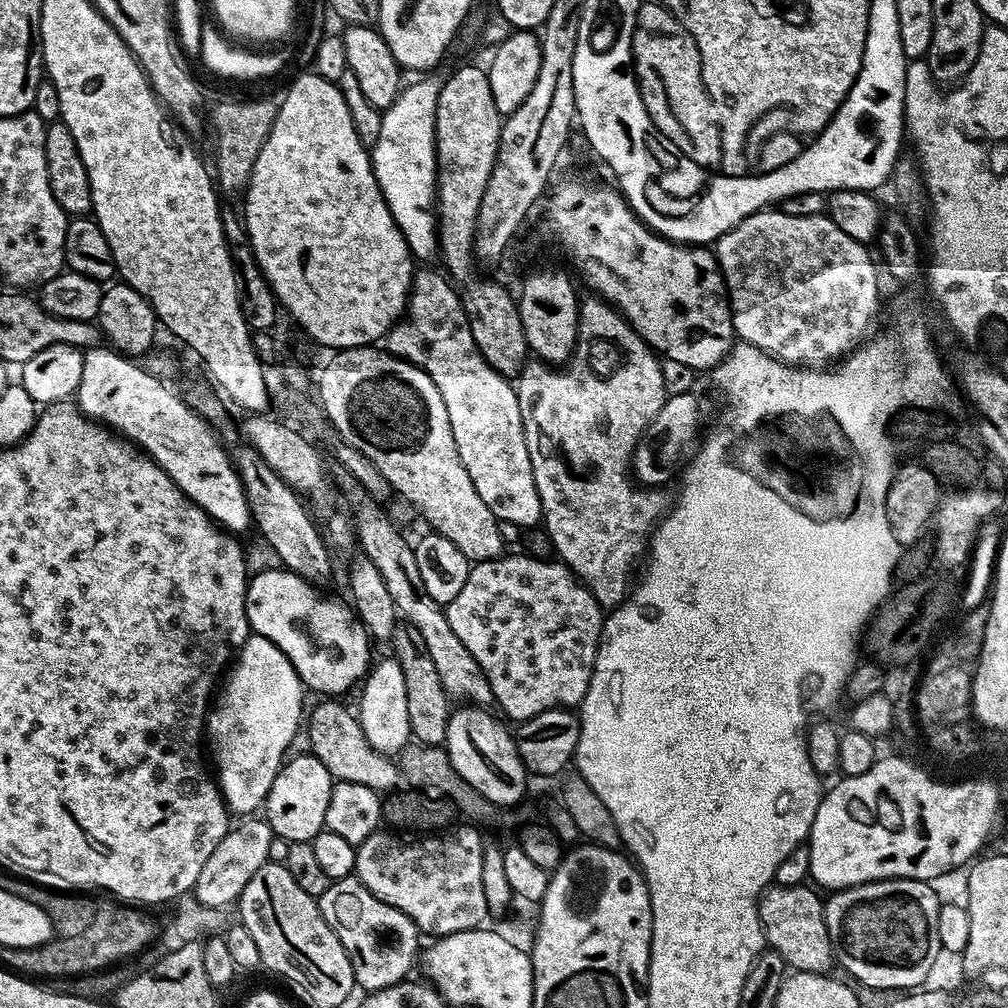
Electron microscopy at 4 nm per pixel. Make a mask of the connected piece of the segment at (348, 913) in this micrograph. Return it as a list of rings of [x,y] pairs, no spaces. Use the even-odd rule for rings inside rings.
[[[350,875],[345,880],[333,880],[332,885],[318,897],[318,903],[322,918],[326,918],[334,934],[338,934],[338,942],[342,942],[354,966],[354,978],[357,985],[361,989],[364,987],[365,993],[377,992],[386,986],[394,986],[411,973],[408,971],[411,970],[412,963],[415,960],[417,963],[422,952],[422,943],[420,944],[422,933],[410,917],[402,914],[402,910],[379,900],[361,880],[356,879],[355,875]]]

